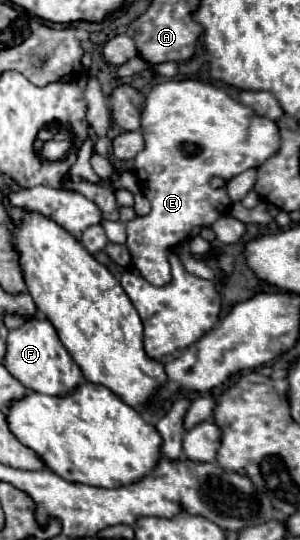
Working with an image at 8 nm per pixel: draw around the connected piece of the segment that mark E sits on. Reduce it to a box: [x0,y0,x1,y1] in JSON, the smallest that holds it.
[126,78,278,286]

